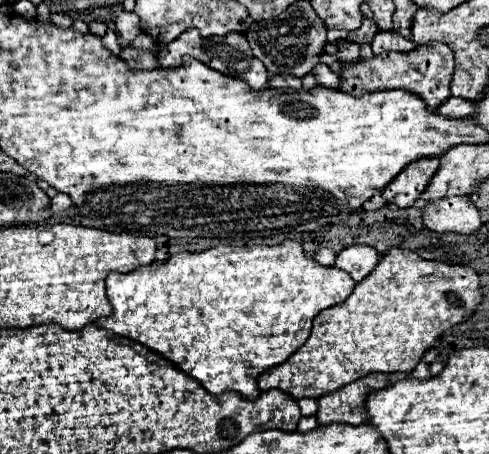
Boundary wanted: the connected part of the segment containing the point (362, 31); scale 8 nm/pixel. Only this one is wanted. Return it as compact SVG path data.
M364 18L364 20L362 20L362 26L360 26L358 30L354 30L354 32L350 32L348 40L354 40L354 42L370 42L372 36L376 34L376 30L378 30L378 28L376 28L376 22Z

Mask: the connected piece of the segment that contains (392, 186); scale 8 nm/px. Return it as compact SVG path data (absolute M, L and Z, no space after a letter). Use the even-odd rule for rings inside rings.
M420 158L410 162L384 190L386 202L394 202L400 208L408 208L424 192L428 182L438 170L438 158Z

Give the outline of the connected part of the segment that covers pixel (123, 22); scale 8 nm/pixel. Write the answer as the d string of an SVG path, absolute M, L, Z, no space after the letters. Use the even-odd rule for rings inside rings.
M120 12L116 18L116 32L126 44L130 44L142 32L140 18L134 12Z

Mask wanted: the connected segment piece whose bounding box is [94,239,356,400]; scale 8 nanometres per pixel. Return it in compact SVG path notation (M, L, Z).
M287 239L272 246L219 245L196 254L172 254L164 262L156 260L126 274L110 272L106 278L106 296L112 314L98 318L94 324L162 354L188 376L196 378L210 394L234 390L252 400L260 394L256 378L264 370L286 362L310 336L314 316L346 300L354 284L336 266L322 266L314 258L308 258L298 240Z

